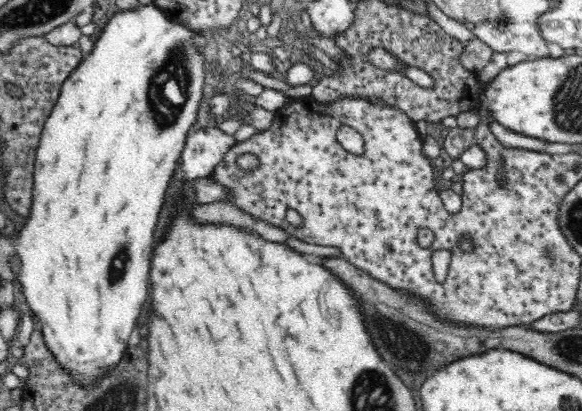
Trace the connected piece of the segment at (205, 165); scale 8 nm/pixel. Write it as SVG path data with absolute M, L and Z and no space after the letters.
M219 127L199 129L187 137L182 152L183 178L191 180L211 175L235 143L235 135L227 134Z

